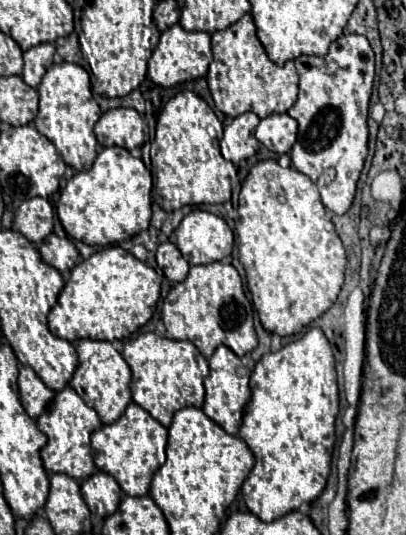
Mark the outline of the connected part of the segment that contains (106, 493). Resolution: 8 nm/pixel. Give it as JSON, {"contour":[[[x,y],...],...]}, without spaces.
{"contour":[[[96,472],[96,474],[88,476],[86,480],[82,480],[80,492],[82,492],[82,498],[84,498],[86,506],[90,508],[90,512],[100,518],[114,514],[120,498],[122,498],[122,490],[120,490],[118,482],[106,472]]]}

